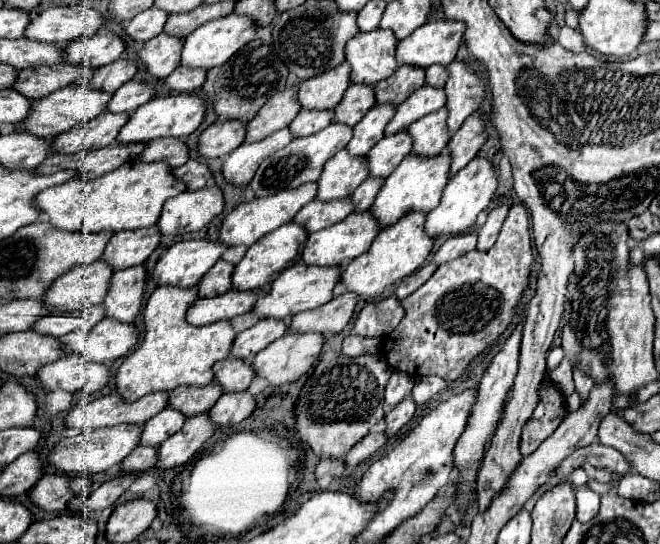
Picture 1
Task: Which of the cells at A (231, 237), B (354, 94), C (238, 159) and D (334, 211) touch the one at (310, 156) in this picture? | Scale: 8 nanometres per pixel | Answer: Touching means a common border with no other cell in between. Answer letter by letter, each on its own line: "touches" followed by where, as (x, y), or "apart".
A: touches (285, 189)
B: touches (341, 124)
C: touches (265, 159)
D: apart

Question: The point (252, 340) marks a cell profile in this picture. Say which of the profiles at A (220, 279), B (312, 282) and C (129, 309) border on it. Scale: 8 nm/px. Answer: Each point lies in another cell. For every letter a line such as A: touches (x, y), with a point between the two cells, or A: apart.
A: apart
B: touches (274, 318)
C: apart

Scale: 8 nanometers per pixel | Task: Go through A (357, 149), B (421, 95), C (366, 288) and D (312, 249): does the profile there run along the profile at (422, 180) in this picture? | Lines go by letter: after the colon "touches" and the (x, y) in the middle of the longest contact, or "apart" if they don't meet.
A: apart
B: apart
C: touches (401, 217)
D: touches (374, 219)

